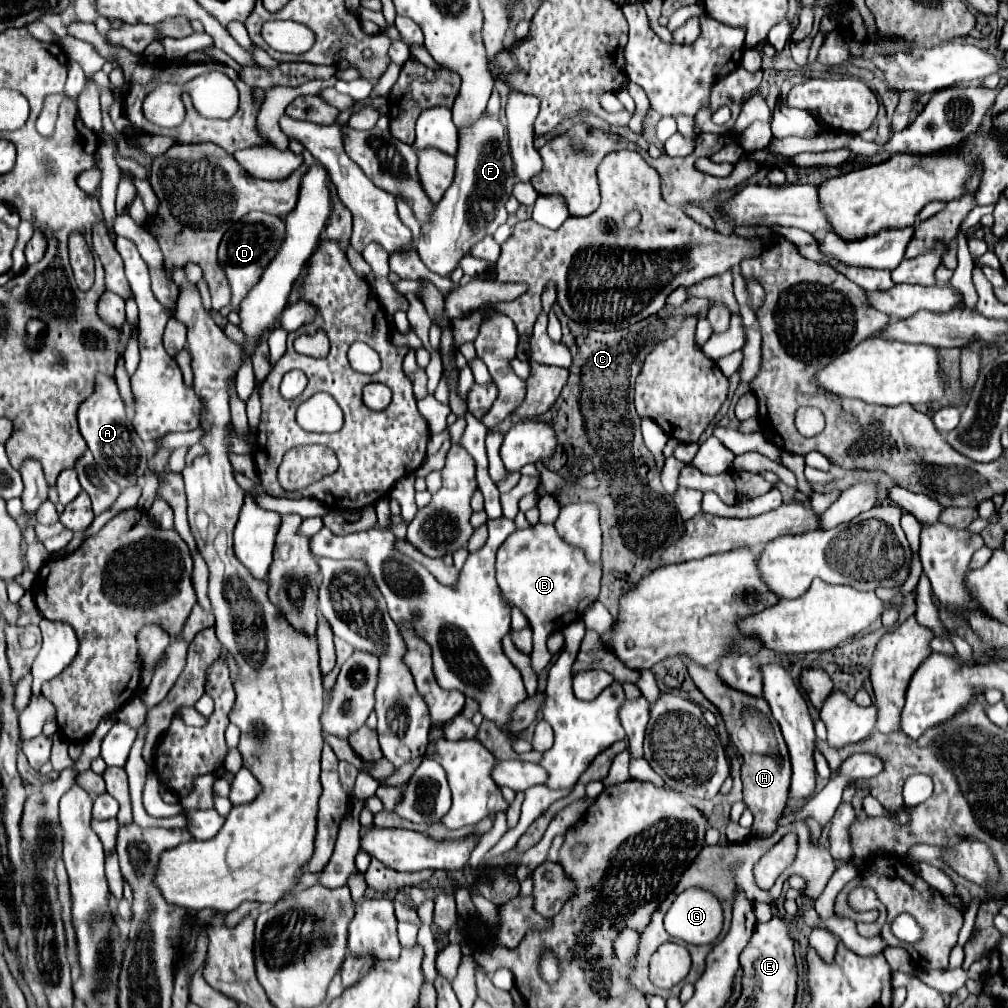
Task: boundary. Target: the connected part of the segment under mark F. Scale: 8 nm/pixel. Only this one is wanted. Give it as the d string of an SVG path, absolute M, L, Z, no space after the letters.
M482 114L474 124L460 128L458 134L456 176L442 200L434 206L430 222L422 226L416 244L420 260L430 272L440 276L448 276L476 242L494 234L496 228L506 222L506 200L512 196L512 188L518 182L510 156L508 130L496 116Z

